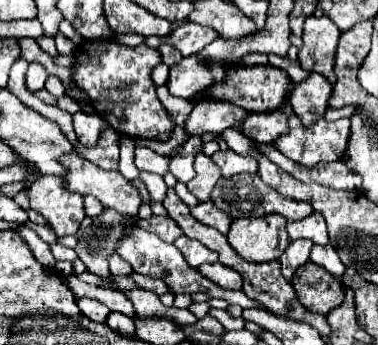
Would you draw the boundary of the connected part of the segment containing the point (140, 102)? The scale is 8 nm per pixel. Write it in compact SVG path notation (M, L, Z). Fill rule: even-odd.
M114 39L92 43L86 41L78 47L74 63L74 83L82 87L96 111L122 135L130 137L148 137L148 139L166 139L174 129L172 119L156 97L156 87L152 85L150 71L162 61L158 49L138 45L126 47Z

